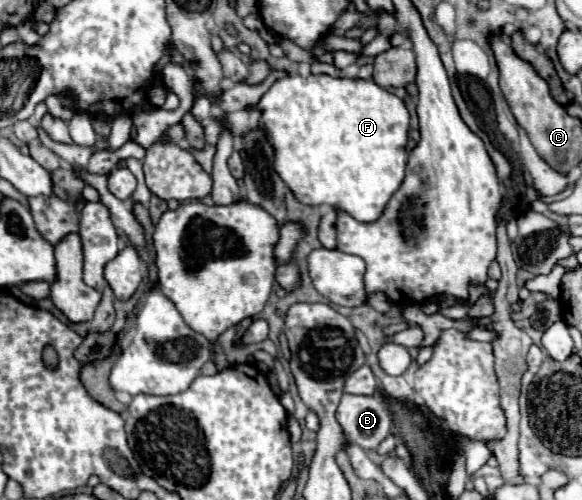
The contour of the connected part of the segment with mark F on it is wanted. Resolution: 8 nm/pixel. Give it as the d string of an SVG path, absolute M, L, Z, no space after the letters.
M288 75L288 77L278 79L270 87L270 91L260 99L256 109L262 113L260 115L262 131L266 133L266 139L270 141L270 145L274 147L274 171L282 177L282 181L290 187L290 191L294 193L294 197L300 203L304 203L304 205L330 205L330 207L336 207L340 211L350 213L358 221L374 221L380 217L384 205L388 203L392 193L400 187L400 183L404 179L404 171L406 171L406 159L408 159L406 143L408 143L410 115L408 115L408 109L406 109L402 99L398 99L394 93L388 93L386 89L382 89L372 79L366 81L366 79L348 79L348 77L330 77L330 75L308 75L308 77Z

